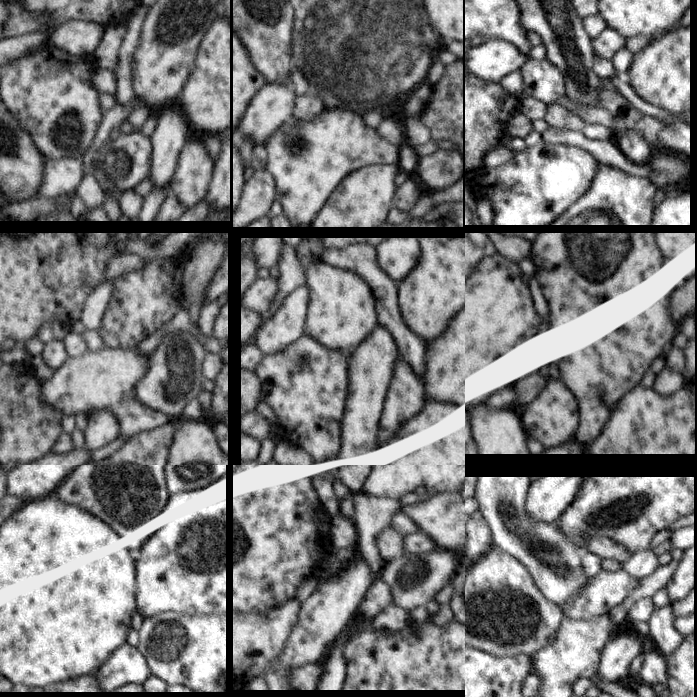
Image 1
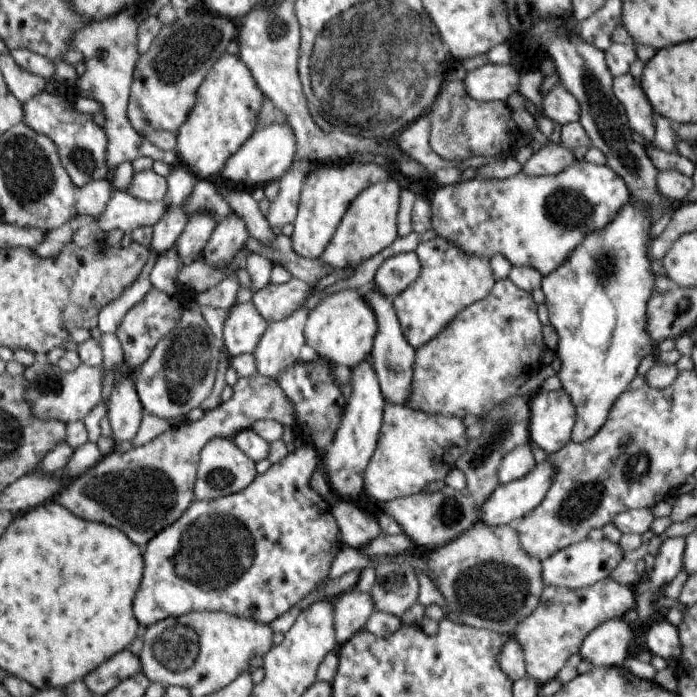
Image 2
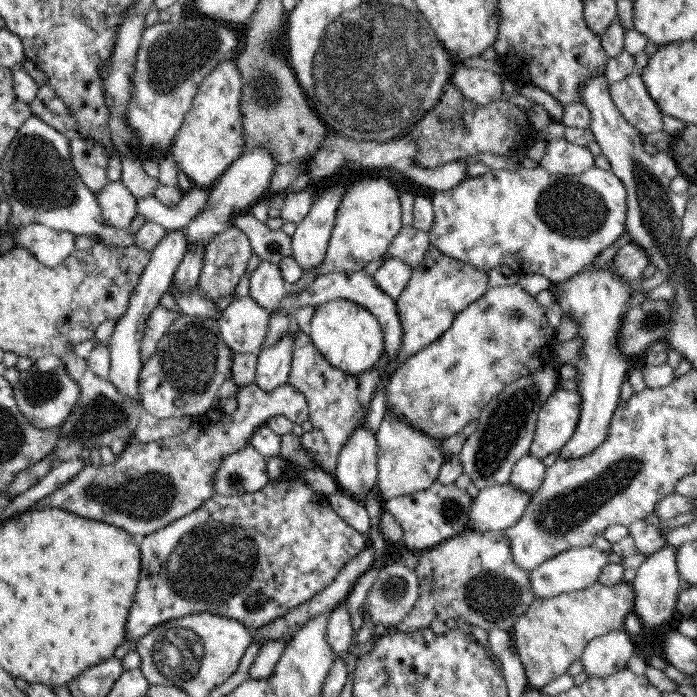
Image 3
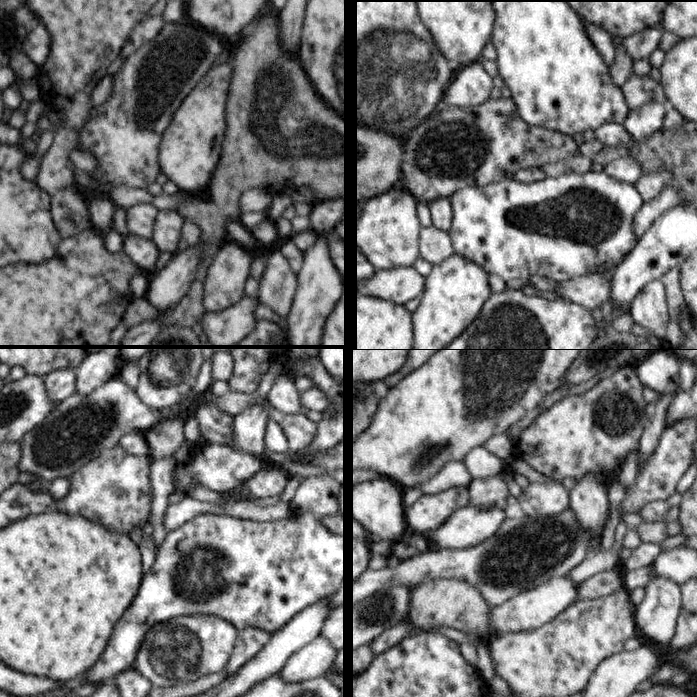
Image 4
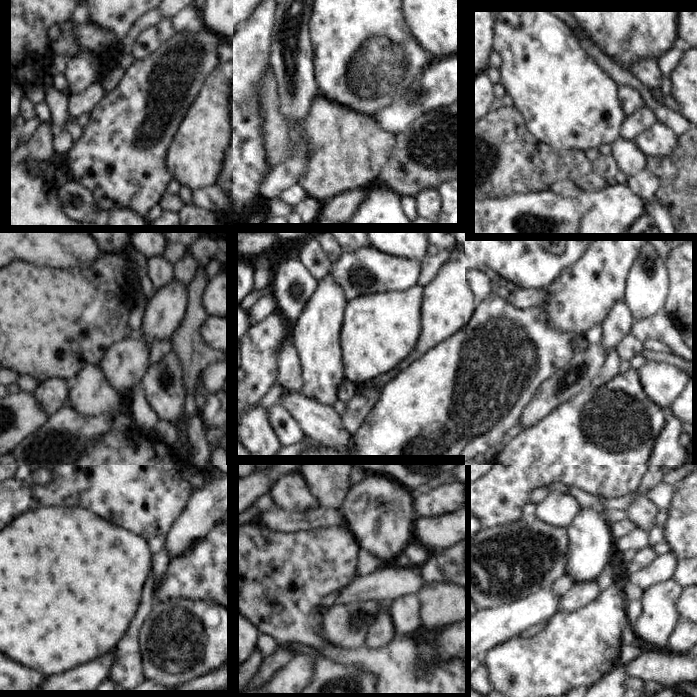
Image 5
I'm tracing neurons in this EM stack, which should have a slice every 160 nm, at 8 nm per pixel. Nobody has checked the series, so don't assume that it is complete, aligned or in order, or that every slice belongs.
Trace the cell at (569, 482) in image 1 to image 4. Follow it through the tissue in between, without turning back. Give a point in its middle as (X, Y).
(473, 525)

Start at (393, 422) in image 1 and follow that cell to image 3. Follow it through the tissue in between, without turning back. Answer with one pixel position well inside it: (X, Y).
(356, 286)

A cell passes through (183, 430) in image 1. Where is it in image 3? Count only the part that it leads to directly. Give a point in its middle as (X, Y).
(245, 472)

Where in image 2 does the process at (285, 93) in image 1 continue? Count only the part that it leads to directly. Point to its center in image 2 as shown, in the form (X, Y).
(266, 157)

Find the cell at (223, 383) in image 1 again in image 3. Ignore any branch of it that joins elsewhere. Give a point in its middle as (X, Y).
(151, 485)

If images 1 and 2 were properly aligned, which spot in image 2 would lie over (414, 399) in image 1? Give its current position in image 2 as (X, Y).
(409, 401)

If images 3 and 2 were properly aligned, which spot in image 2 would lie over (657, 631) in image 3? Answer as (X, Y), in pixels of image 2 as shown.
(657, 631)

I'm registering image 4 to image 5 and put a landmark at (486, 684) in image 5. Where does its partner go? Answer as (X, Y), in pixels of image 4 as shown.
(484, 685)

